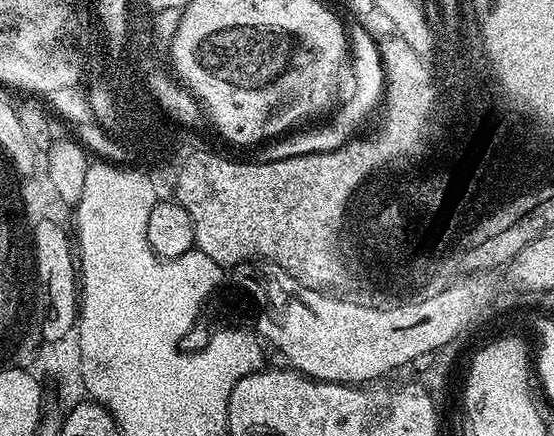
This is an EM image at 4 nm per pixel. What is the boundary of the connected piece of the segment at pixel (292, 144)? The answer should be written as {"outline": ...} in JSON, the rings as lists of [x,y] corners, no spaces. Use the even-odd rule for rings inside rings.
{"outline":[[[353,24],[347,30],[347,62],[350,67],[353,65],[353,87],[350,88],[349,95],[345,98],[345,103],[341,107],[339,107],[340,105],[336,107],[336,110],[338,109],[337,119],[333,122],[334,128],[339,133],[345,135],[328,134],[325,130],[298,129],[296,132],[282,137],[280,140],[273,140],[268,144],[262,145],[258,149],[262,150],[258,154],[255,154],[256,161],[278,162],[284,158],[294,158],[295,156],[303,156],[304,154],[318,154],[319,152],[327,152],[328,150],[337,150],[346,142],[346,136],[356,135],[360,131],[357,129],[372,114],[374,117],[375,111],[382,105],[385,97],[385,69],[381,63],[381,49],[378,39],[373,39],[369,35],[368,29],[370,29],[368,25]]]}

